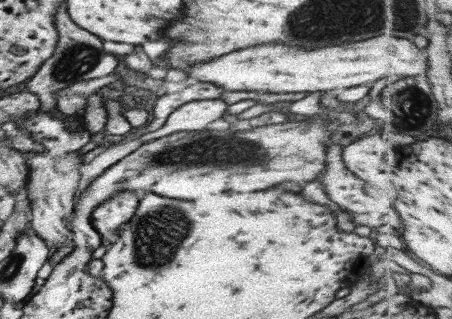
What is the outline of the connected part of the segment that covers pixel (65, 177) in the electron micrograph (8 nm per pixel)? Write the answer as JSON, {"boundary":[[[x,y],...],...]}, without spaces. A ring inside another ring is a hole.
{"boundary":[[[82,151],[78,153],[62,153],[62,155],[40,155],[37,152],[28,152],[23,154],[27,167],[27,182],[25,183],[26,197],[29,201],[29,225],[33,233],[40,236],[44,241],[52,243],[56,249],[62,247],[68,241],[72,231],[68,229],[68,223],[73,213],[72,197],[76,191],[80,171],[78,167],[82,165]]]}

